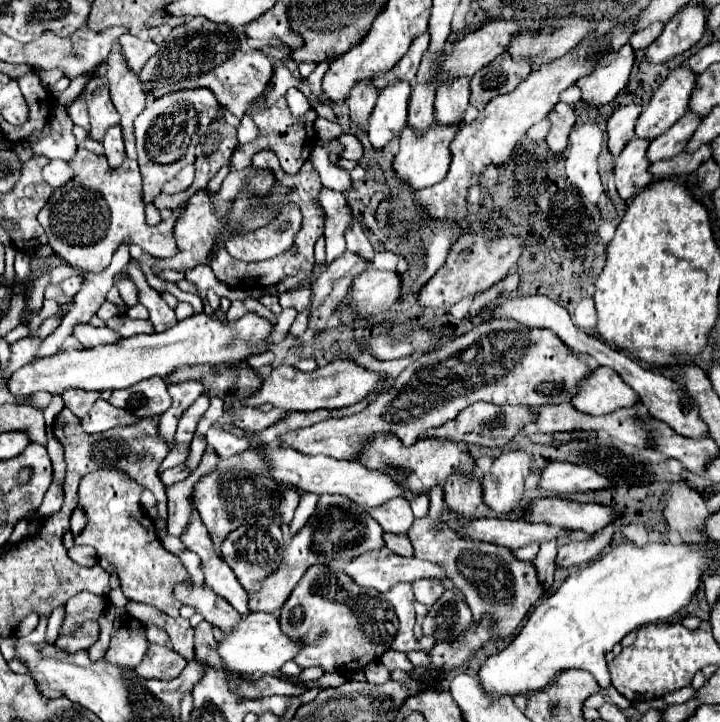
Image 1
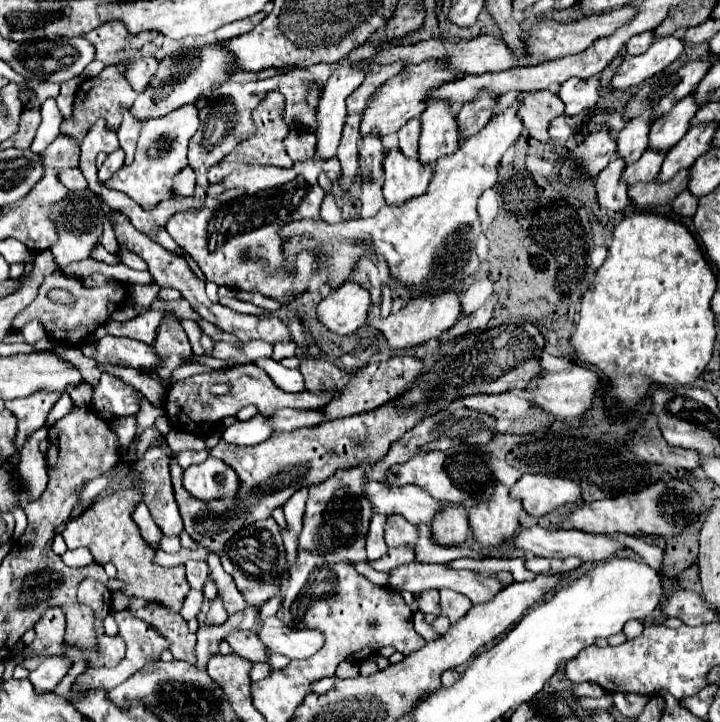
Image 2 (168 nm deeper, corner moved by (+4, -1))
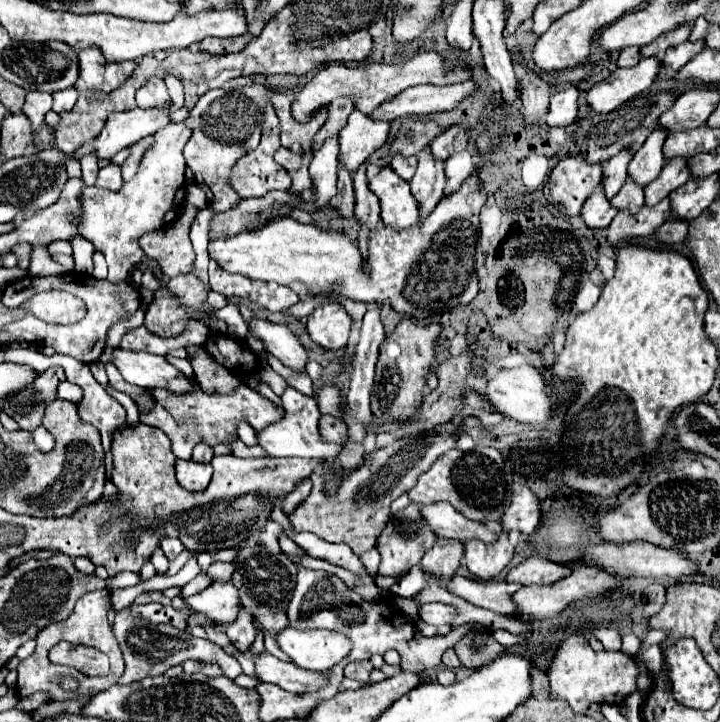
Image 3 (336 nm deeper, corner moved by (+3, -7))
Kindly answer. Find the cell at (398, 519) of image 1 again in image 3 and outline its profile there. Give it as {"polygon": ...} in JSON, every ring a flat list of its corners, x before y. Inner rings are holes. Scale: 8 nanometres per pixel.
{"polygon":[[410,503,408,507,404,507,402,511,396,511,396,515,390,517,390,521,386,523,384,531,378,535,378,543,374,545,382,557,380,561,380,575,388,575,388,577,400,577,402,573,406,573,410,567,418,565,422,555,436,543,436,535,432,531,432,527,422,519,420,507]]}

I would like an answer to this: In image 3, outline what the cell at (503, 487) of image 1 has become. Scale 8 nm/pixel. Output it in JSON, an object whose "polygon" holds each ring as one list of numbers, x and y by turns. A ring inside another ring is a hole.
{"polygon":[[500,531,498,541,492,545,486,545,478,539,472,539,464,545,466,567,478,581,494,579,510,563,512,555,514,547,510,545,506,531]]}

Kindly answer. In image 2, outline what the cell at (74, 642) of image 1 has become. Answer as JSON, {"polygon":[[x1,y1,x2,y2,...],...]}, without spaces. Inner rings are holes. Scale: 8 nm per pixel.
{"polygon":[[45,657,45,661,41,661,41,665,31,671,29,679,33,681,35,689,43,689,43,691,53,691,57,687,57,683,67,675,67,671,71,669,69,661,65,661,65,657]]}

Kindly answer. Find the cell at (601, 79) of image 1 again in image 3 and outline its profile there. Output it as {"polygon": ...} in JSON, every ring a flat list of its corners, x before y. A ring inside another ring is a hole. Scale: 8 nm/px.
{"polygon":[[564,85,560,89,556,89,556,93,550,99,548,105,548,115,546,115,546,123,550,127,566,127,576,119,578,113,578,89,574,85]]}

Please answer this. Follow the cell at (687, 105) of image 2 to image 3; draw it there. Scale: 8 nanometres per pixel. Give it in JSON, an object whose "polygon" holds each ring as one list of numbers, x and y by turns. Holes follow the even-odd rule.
{"polygon":[[654,129,646,143,638,149,634,159,630,161,630,179,636,183,642,183,644,187,658,177,664,165,664,155,662,155,662,145,666,141,666,131,664,129]]}

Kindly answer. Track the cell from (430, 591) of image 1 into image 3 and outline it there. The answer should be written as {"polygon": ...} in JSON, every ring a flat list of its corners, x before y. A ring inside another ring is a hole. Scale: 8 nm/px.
{"polygon":[[426,603,420,605,420,619,430,623,430,625,454,625,456,617,456,607,446,605,446,603]]}

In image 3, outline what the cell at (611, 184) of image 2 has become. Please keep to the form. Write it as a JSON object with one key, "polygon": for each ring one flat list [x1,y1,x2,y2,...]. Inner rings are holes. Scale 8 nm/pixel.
{"polygon":[[598,187,598,191,594,191,594,195,590,195,590,199,586,199,586,203,582,205,582,219,590,229,604,229,610,225,610,221,616,217,616,209,610,205,610,201,606,201,602,187]]}

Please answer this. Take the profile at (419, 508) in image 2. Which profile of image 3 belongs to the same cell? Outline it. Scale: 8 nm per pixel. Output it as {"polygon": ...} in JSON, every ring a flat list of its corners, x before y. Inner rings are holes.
{"polygon":[[434,503,434,505,420,505,420,511,424,519,432,525,434,533,444,539,456,539,456,541,470,541,480,539,484,543,494,543,496,533,490,531,484,523,470,521,462,517,450,503]]}

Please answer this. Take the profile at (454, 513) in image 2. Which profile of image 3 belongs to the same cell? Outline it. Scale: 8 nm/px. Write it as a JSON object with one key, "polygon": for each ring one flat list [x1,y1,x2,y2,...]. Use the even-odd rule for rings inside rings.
{"polygon":[[438,539,436,545,422,557,420,569,438,581,452,579,460,559,464,555,464,543,454,539]]}

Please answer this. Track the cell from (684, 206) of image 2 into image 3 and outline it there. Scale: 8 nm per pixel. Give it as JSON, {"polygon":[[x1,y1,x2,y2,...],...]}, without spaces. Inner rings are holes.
{"polygon":[[670,219,656,231,656,239,658,239,658,243,674,245,674,243,682,243,686,233,688,233,688,223,686,221]]}

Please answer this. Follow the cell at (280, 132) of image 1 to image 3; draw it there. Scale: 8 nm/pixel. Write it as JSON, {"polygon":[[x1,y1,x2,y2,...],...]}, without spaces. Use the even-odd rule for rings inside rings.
{"polygon":[[268,105,266,111,264,111,262,141,260,141,260,145,254,151,250,151,250,155,244,155,234,165,234,171,232,171,232,187,240,195,244,195,244,197,262,197,262,195,266,195,268,191,274,191,274,189,282,189,282,191,288,189,290,183,292,183,292,179,290,179,288,171,274,161,274,153,278,149,280,149,280,121,278,121,272,105]]}

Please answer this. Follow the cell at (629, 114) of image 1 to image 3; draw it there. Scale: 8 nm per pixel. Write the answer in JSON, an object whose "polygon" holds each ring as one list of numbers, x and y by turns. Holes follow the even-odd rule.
{"polygon":[[582,155,564,157,552,169,544,197,558,205,566,215,578,215,582,203,596,191,602,181,602,165,590,165]]}

